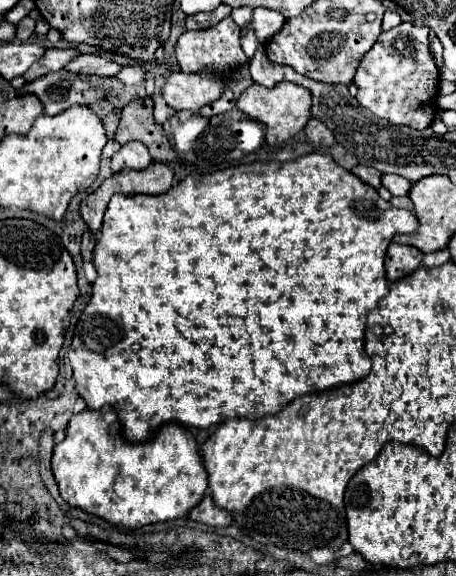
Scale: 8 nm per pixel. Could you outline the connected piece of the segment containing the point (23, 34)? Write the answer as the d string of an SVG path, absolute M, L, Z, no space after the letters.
M25 17L25 19L21 19L21 21L17 23L17 39L27 41L27 39L33 35L33 31L35 31L35 19Z

